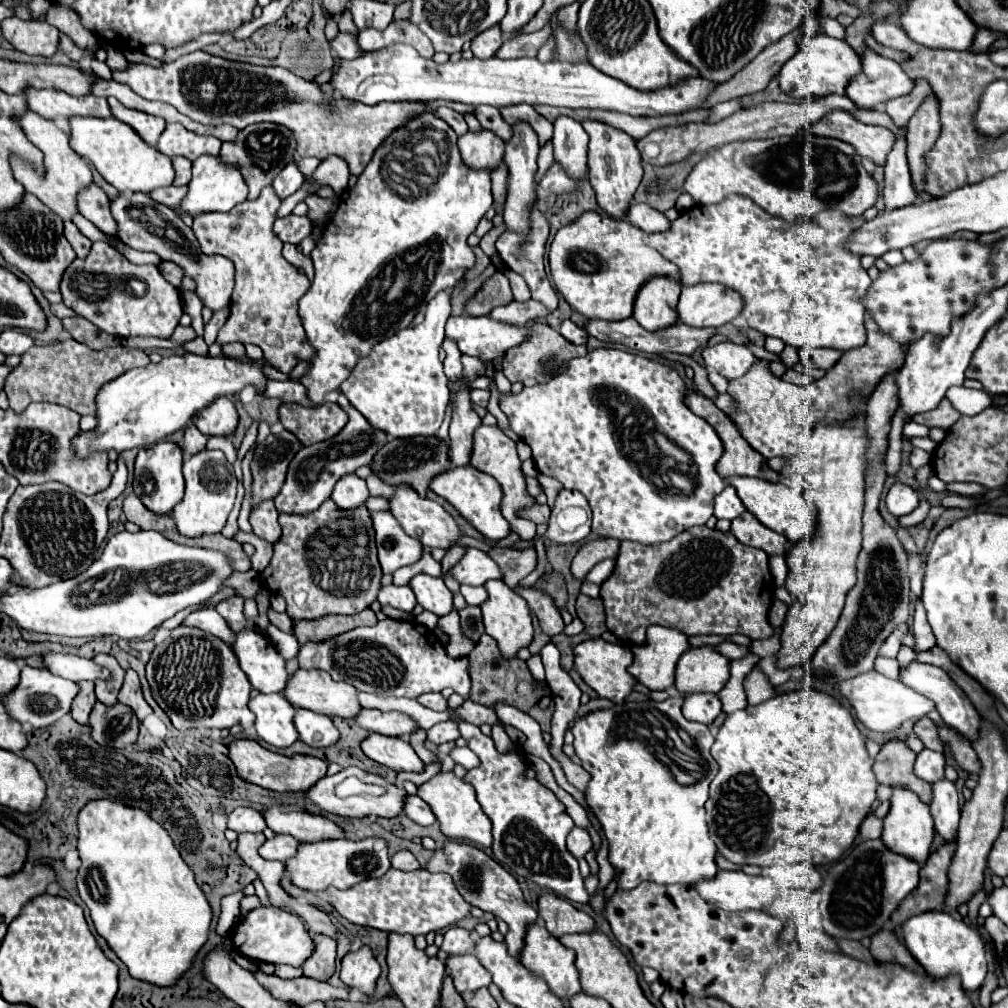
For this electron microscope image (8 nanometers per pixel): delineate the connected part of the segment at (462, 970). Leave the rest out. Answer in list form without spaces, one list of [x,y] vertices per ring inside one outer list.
[[[472,954],[448,956],[446,968],[448,968],[448,974],[454,978],[454,986],[460,994],[476,992],[478,988],[488,986],[492,982],[486,968]]]

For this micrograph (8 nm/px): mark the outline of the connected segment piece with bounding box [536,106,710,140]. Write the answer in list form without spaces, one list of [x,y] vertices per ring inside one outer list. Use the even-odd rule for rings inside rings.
[[[536,106],[536,110],[546,116],[548,120],[554,120],[560,114],[572,116],[576,120],[586,120],[586,118],[594,118],[600,122],[606,122],[610,126],[616,126],[620,130],[624,130],[626,134],[630,134],[634,140],[644,138],[648,132],[656,130],[656,128],[664,128],[664,126],[680,126],[680,124],[688,124],[688,122],[706,122],[710,118],[710,108],[698,108],[698,110],[688,110],[682,114],[664,114],[664,116],[630,116],[630,114],[622,114],[622,112],[608,112],[608,110],[572,110],[572,108],[554,108],[554,106]]]

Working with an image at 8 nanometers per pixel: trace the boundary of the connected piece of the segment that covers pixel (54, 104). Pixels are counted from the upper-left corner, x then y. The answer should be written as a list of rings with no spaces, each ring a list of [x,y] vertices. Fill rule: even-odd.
[[[46,88],[46,90],[26,90],[28,106],[32,112],[54,120],[56,116],[74,118],[74,116],[96,116],[96,118],[112,118],[110,106],[106,98],[96,96],[70,96],[62,90]]]

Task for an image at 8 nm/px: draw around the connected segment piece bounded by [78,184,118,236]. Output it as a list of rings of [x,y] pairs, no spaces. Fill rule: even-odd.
[[[96,184],[78,196],[78,208],[82,210],[82,216],[96,224],[102,232],[110,236],[118,234],[118,222],[114,222],[114,216],[110,214],[110,198]]]

